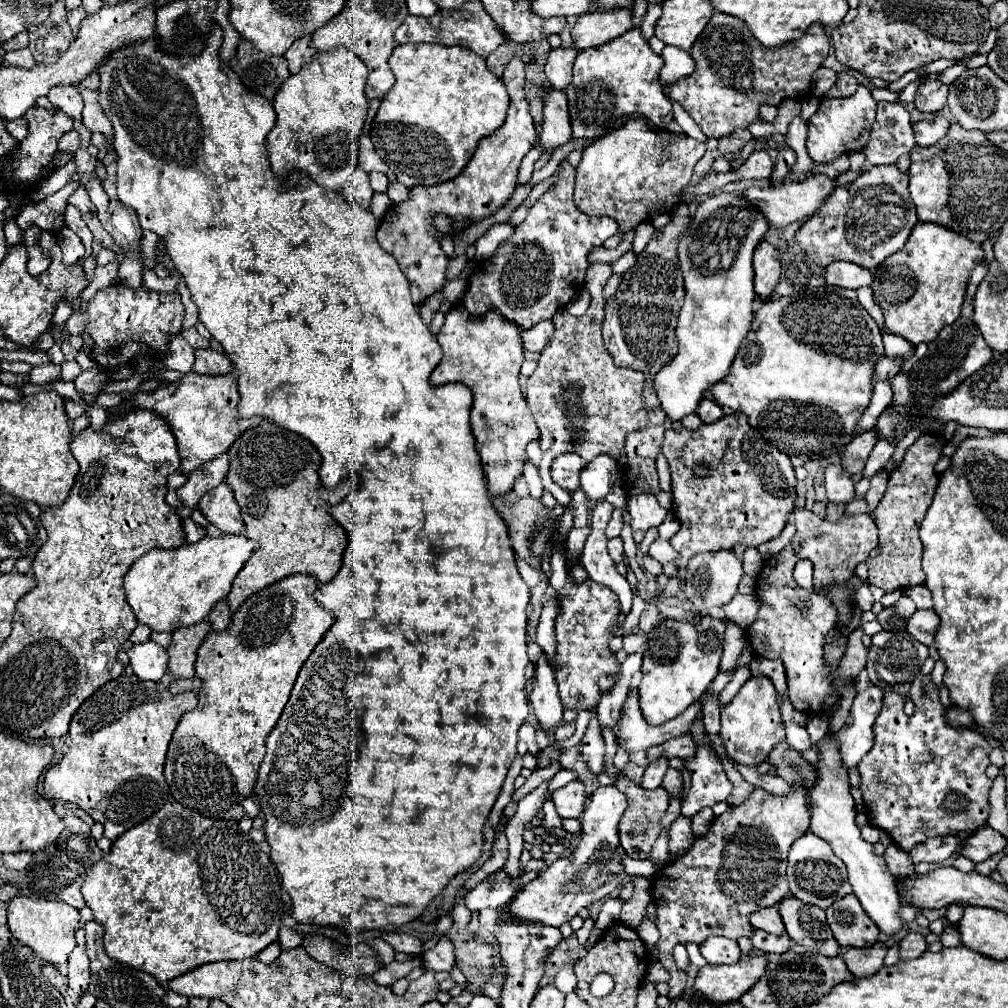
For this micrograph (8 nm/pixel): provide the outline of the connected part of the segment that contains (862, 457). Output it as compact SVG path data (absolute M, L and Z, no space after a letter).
M866 430L866 432L854 436L854 440L848 444L848 448L842 456L842 462L840 462L842 468L848 474L862 474L866 458L874 444L876 444L876 432L872 432L872 430Z

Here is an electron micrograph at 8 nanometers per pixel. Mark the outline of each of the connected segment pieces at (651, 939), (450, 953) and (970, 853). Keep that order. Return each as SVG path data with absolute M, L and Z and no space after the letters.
M644 916L644 920L642 920L640 926L636 928L636 932L638 932L638 936L642 938L642 942L646 944L646 948L654 948L656 942L658 942L658 938L660 938L656 924L654 924L648 916Z
M440 936L440 942L432 950L424 952L424 968L430 968L434 972L450 972L454 968L454 948L446 936Z
M982 826L962 844L960 854L974 860L974 862L982 862L982 860L1002 852L1004 846L1006 846L1006 840L1000 832L992 830L990 826Z

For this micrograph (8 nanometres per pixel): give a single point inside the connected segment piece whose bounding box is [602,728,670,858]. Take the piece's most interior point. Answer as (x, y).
(640, 825)

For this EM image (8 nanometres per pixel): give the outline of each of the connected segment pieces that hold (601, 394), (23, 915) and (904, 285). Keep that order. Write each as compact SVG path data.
M590 264L586 272L586 288L592 296L590 308L584 316L574 320L566 310L556 312L556 316L552 318L552 322L556 324L556 332L550 344L540 354L538 368L526 382L526 400L542 432L540 448L544 458L540 462L540 478L544 488L562 506L570 502L570 492L562 490L550 476L550 464L556 456L576 452L584 460L594 460L600 454L606 454L612 460L620 460L620 456L626 454L624 446L630 432L648 426L660 426L666 420L660 408L642 408L644 374L632 368L616 368L610 352L602 342L600 326L604 320L606 304L606 300L602 298L602 286L610 276L610 264Z
M14 896L8 902L8 928L16 940L32 948L40 958L48 956L46 962L54 966L66 964L70 952L76 948L74 932L80 928L80 914L76 908L64 902L52 902L44 898L28 898L28 896Z
M916 224L908 244L874 270L872 292L884 312L886 330L910 340L914 346L932 342L946 324L960 316L970 272L982 258L980 244L968 242L968 238L956 236L938 224Z

